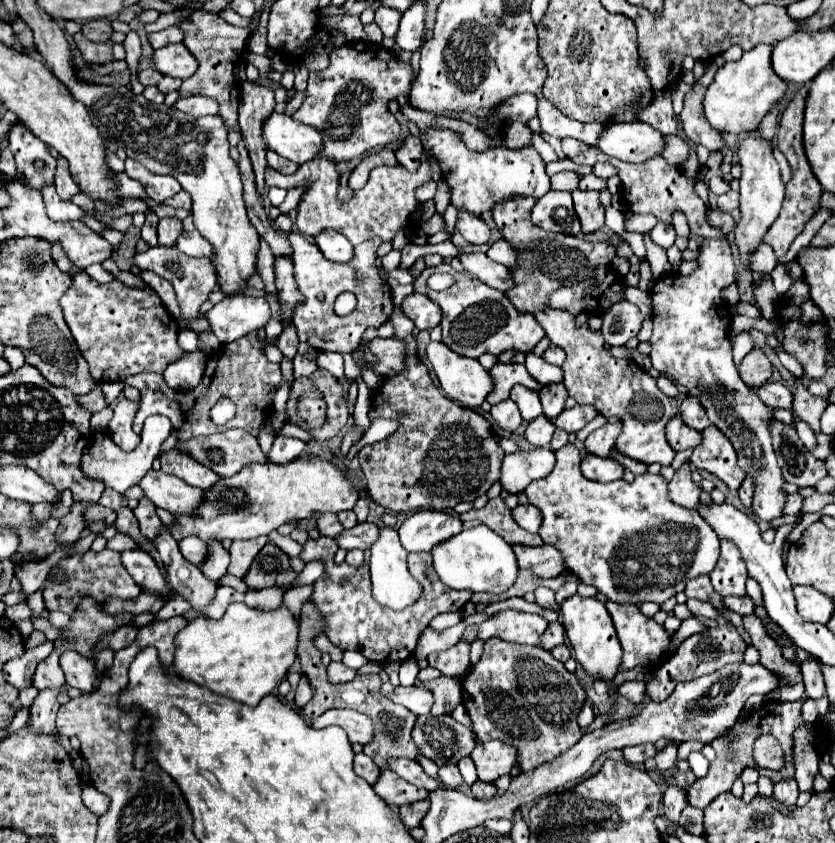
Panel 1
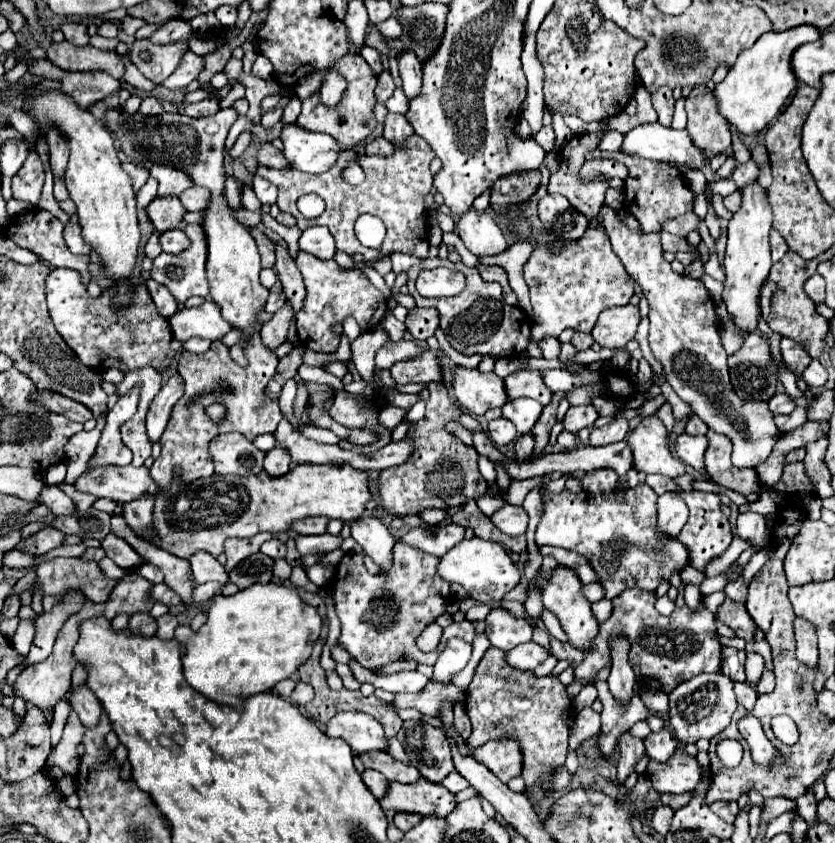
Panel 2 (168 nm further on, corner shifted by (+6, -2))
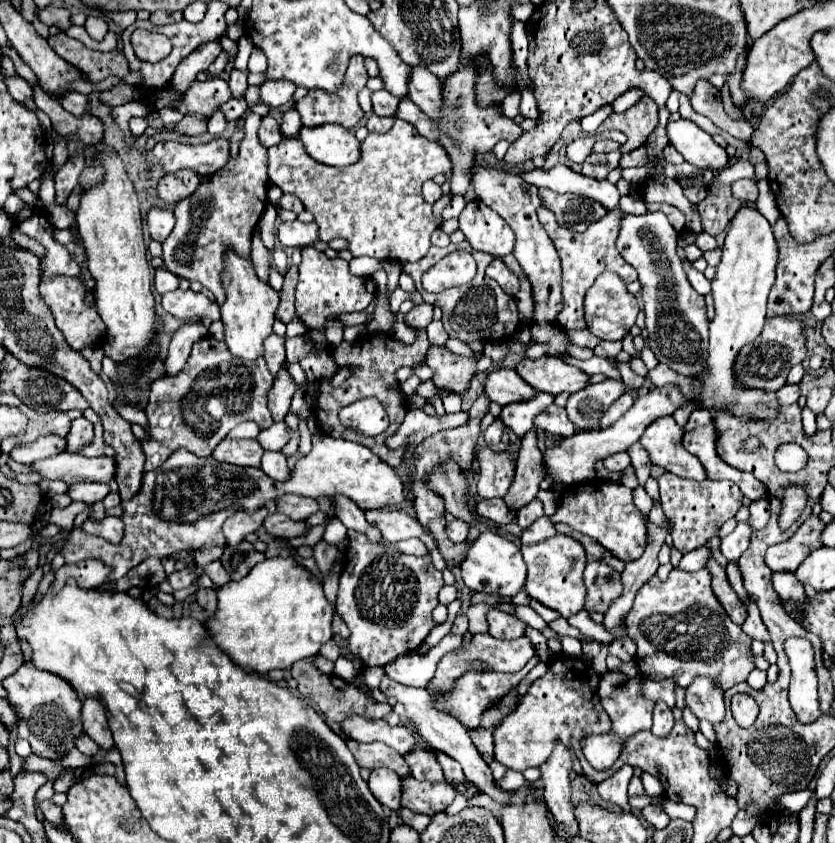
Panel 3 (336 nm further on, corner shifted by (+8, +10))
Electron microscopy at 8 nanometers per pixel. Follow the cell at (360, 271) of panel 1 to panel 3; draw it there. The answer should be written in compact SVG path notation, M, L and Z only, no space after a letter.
M314 247L302 249L300 263L300 279L296 285L296 313L308 325L308 329L322 327L326 317L332 313L352 313L364 311L372 297L376 295L376 285L372 277L356 277L348 271L348 261L344 259L328 259L322 251Z

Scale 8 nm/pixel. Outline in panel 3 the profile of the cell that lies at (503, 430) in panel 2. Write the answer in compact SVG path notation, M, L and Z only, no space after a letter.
M500 419L494 421L494 423L482 433L486 445L498 445L498 443L500 443L500 437L502 437L502 431L504 431L504 423L502 423Z

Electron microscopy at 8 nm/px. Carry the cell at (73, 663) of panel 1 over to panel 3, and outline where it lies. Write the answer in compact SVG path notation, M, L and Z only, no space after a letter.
M82 699L82 723L86 735L98 743L100 749L110 751L114 749L114 739L106 723L106 711L98 703L98 699Z

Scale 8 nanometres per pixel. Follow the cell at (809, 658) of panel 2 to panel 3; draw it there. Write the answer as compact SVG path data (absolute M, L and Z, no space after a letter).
M776 571L772 575L772 583L774 583L774 591L780 595L780 599L790 601L790 603L802 603L806 599L804 587L800 585L800 581L796 579L794 571Z

